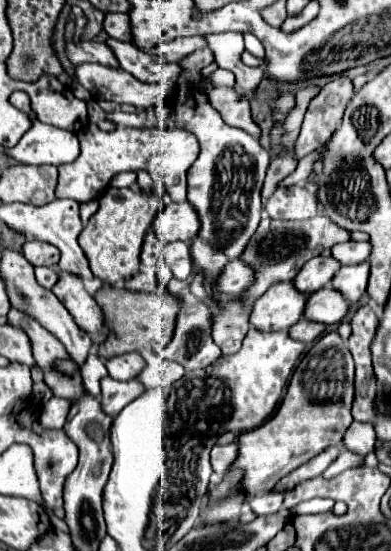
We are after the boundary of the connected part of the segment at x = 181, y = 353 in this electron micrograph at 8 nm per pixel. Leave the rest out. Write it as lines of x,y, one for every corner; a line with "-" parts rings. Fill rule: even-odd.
187,301
183,303
173,341
161,357
181,363
187,371
209,367
217,357
221,357
221,349
211,337
211,311
207,305
197,303
193,307

